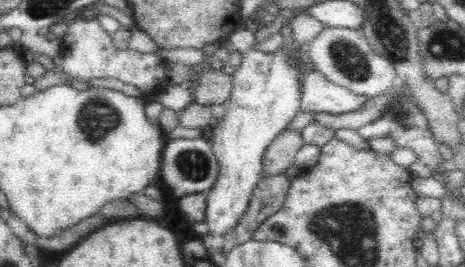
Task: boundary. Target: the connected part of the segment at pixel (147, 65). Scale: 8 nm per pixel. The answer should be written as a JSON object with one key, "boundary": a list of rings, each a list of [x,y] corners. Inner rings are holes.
{"boundary":[[[78,19],[67,26],[60,51],[62,64],[60,73],[70,81],[89,82],[93,78],[116,78],[131,84],[140,94],[160,93],[169,85],[166,77],[167,62],[158,57],[155,51],[140,53],[134,49],[120,50],[114,46],[110,37],[98,23],[97,19]]]}

